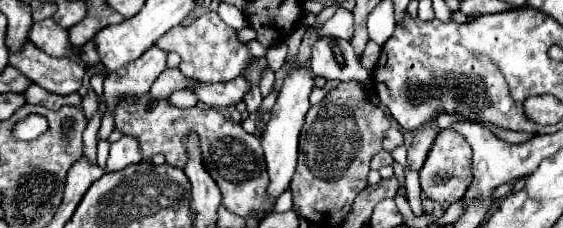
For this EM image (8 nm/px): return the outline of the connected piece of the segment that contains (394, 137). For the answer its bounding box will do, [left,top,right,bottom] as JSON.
[383,126,403,152]

